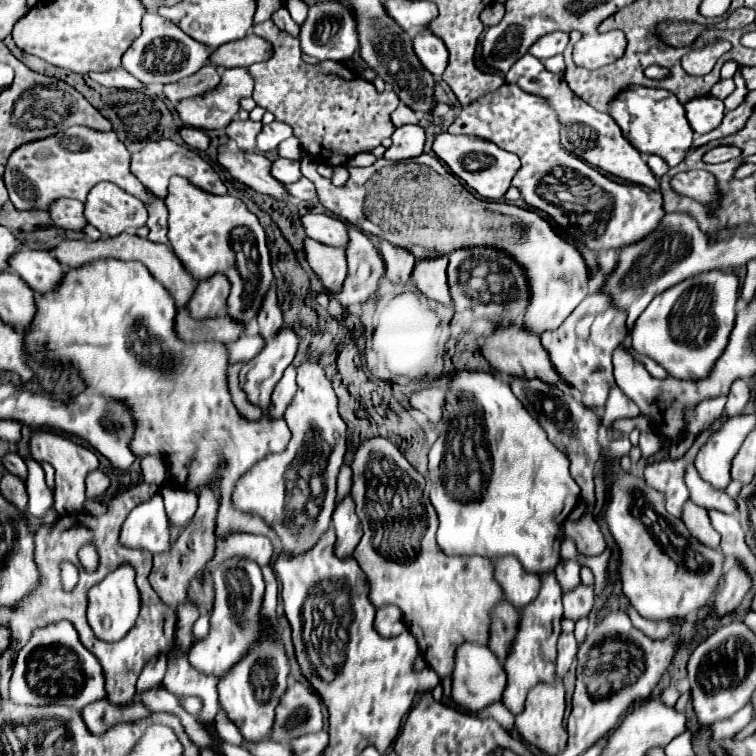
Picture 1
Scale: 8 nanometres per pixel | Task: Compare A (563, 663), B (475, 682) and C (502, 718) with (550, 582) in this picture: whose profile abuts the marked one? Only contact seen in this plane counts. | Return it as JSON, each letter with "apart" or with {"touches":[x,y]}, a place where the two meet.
{"A":{"touches":[556,656]},"B":{"touches":[506,681]},"C":{"touches":[508,708]}}

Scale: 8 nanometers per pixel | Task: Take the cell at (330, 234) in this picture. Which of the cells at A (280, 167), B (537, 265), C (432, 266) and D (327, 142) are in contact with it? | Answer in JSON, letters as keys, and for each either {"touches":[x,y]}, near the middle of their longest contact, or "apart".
{"A":"apart","B":{"touches":[338,217]},"C":"apart","D":"apart"}

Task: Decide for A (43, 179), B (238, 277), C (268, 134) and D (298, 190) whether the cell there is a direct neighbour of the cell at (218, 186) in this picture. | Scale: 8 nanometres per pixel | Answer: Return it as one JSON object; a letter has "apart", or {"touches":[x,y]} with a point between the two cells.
{"A":{"touches":[141,182]},"B":{"touches":[190,182]},"C":"apart","D":"apart"}

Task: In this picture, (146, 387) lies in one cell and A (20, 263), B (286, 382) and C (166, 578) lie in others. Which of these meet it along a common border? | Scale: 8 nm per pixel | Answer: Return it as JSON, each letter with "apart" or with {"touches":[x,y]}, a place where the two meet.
{"A":{"touches":[57,286]},"B":{"touches":[272,417]},"C":{"touches":[218,505]}}

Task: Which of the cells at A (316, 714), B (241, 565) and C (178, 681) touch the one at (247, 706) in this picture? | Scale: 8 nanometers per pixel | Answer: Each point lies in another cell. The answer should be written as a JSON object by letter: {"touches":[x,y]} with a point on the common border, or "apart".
{"A":{"touches":[275,714]},"B":{"touches":[243,657]},"C":{"touches":[217,692]}}

